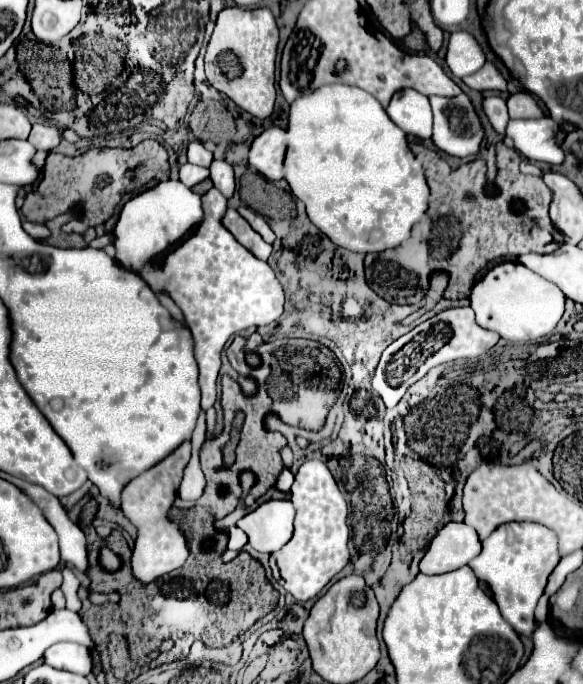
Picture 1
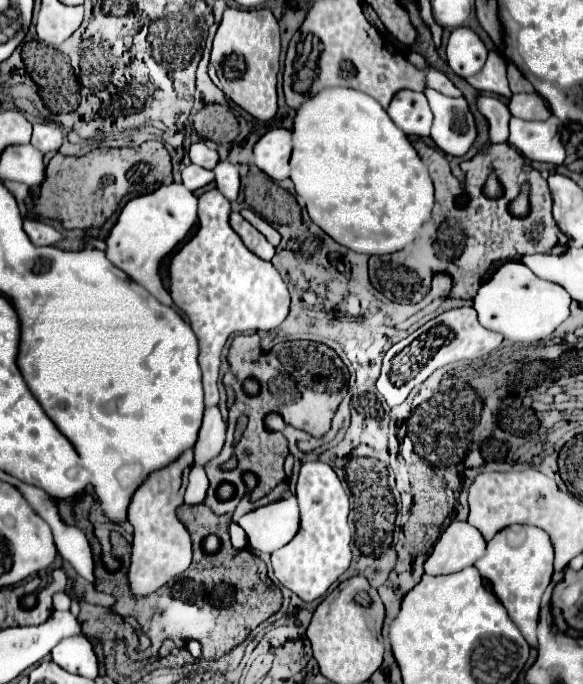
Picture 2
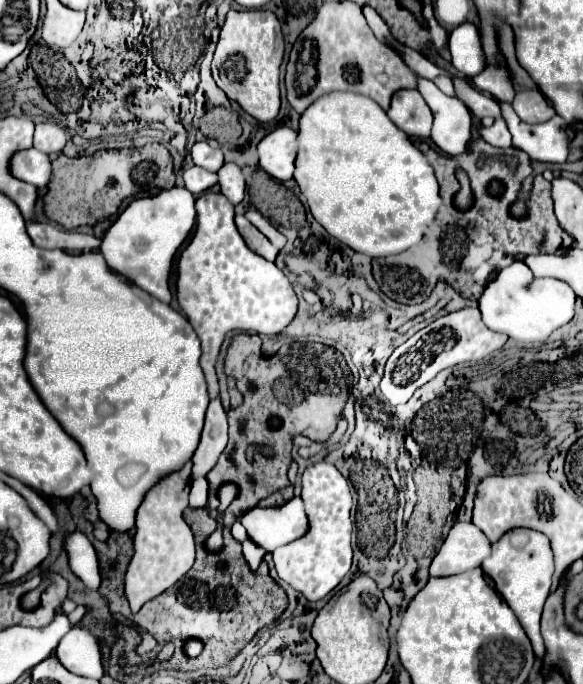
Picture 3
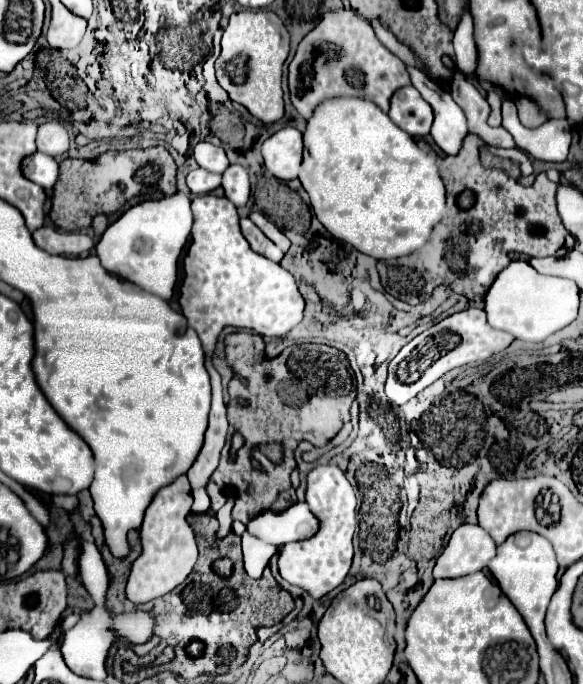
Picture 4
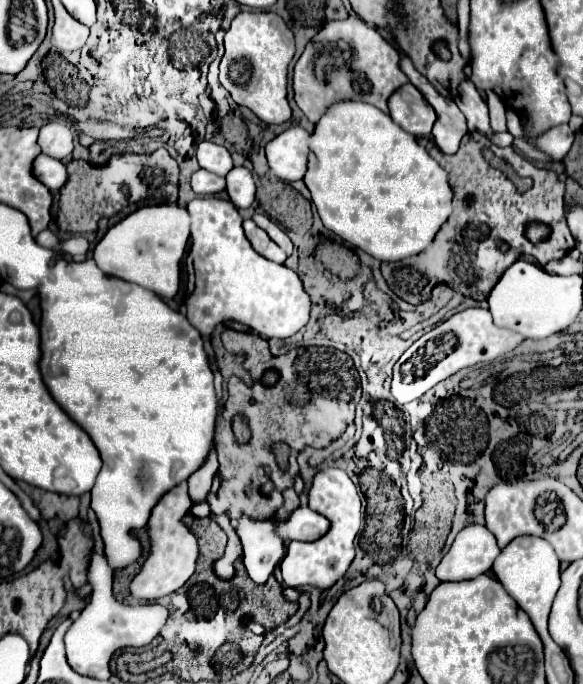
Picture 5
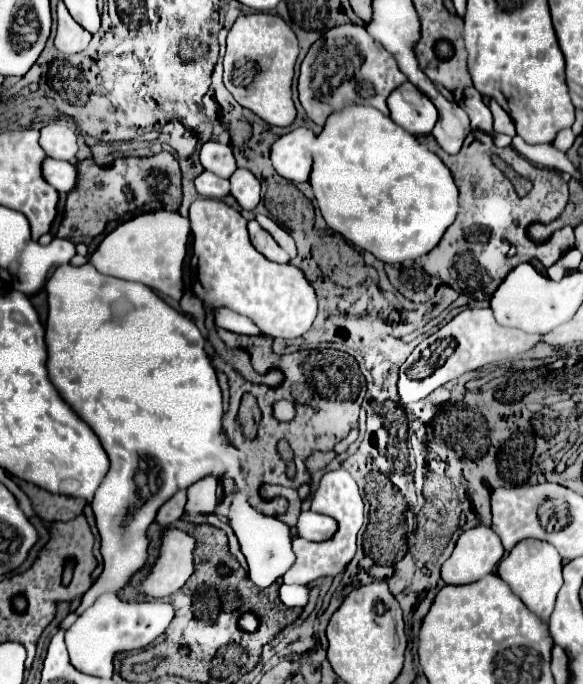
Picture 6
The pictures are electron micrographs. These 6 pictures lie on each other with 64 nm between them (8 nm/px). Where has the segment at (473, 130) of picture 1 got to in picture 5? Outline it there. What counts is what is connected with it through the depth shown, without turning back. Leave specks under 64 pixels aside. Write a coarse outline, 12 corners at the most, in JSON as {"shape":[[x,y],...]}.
{"shape":[[400,54],[400,70],[438,114],[432,130],[438,148],[454,154],[468,132],[464,114],[452,100]]}

